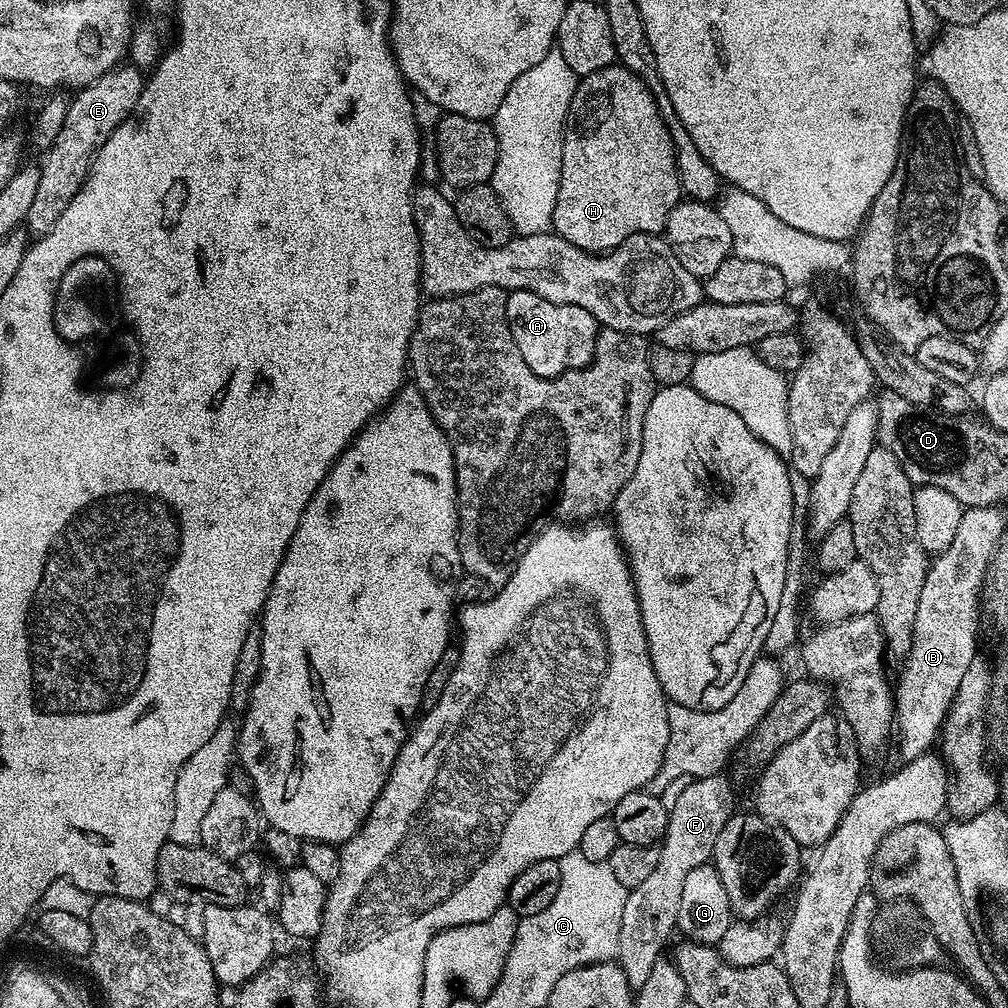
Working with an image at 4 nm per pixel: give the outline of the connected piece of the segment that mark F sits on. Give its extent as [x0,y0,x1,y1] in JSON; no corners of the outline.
[616,774,737,990]

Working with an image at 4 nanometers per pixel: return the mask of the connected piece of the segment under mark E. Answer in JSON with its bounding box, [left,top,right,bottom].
[26,62,145,233]

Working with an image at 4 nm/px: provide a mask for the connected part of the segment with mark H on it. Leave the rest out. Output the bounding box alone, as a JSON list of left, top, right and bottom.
[552,62,682,254]

